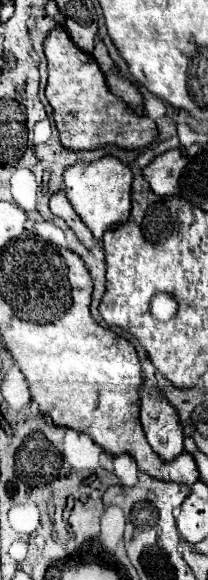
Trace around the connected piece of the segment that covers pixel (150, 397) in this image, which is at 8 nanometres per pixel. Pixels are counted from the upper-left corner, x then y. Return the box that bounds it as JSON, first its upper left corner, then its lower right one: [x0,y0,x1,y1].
[140,386,184,462]

